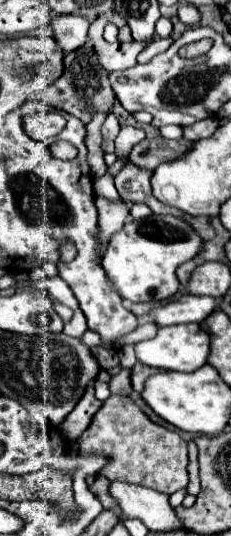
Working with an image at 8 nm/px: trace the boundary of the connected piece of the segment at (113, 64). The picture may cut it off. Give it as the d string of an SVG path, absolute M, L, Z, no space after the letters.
M99 16L95 19L88 31L88 36L93 40L95 46L95 54L99 58L99 64L107 70L107 72L115 72L115 70L127 70L133 68L137 64L137 54L147 46L141 42L129 42L129 44L109 44L105 42L102 36L102 29L109 22L106 16Z

